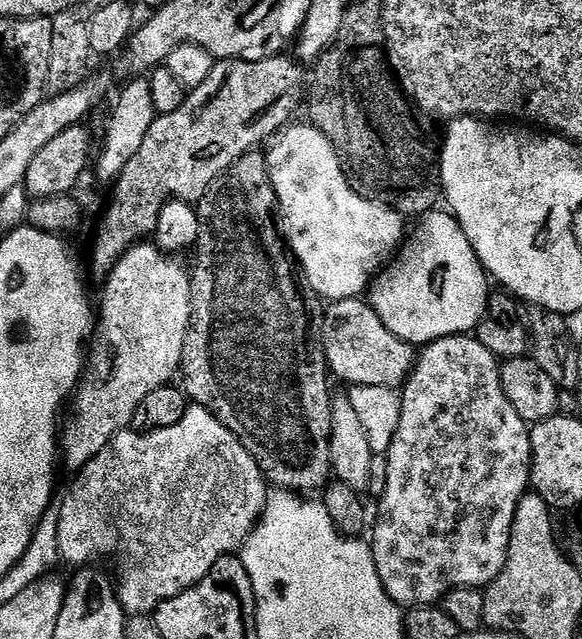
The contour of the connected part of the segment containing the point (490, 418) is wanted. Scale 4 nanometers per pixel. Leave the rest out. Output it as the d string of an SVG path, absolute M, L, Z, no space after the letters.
M454 334L451 338L441 338L429 343L417 355L414 371L406 379L406 385L401 387L402 415L395 438L391 442L390 449L385 455L386 461L386 491L382 494L382 507L378 510L378 523L373 523L372 545L374 547L374 559L376 568L380 572L380 580L388 592L388 596L397 606L413 608L415 606L432 606L441 603L442 597L449 590L476 586L485 588L490 585L506 563L506 553L510 547L510 533L512 522L516 516L516 508L520 500L531 489L530 469L533 456L530 443L531 427L523 420L519 412L516 412L508 396L504 392L504 384L501 382L502 367L499 359L495 358L484 344L480 344L477 337L464 334Z

